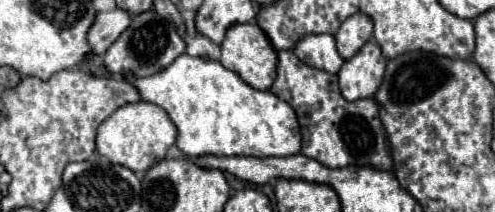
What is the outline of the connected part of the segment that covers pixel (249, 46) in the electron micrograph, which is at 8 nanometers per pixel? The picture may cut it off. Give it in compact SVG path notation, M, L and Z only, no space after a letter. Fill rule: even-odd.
M255 22L249 24L235 24L227 30L225 40L221 44L221 60L225 68L237 72L249 86L255 90L269 90L275 76L277 76L277 50L273 44L269 44L269 38L261 28L257 28Z

